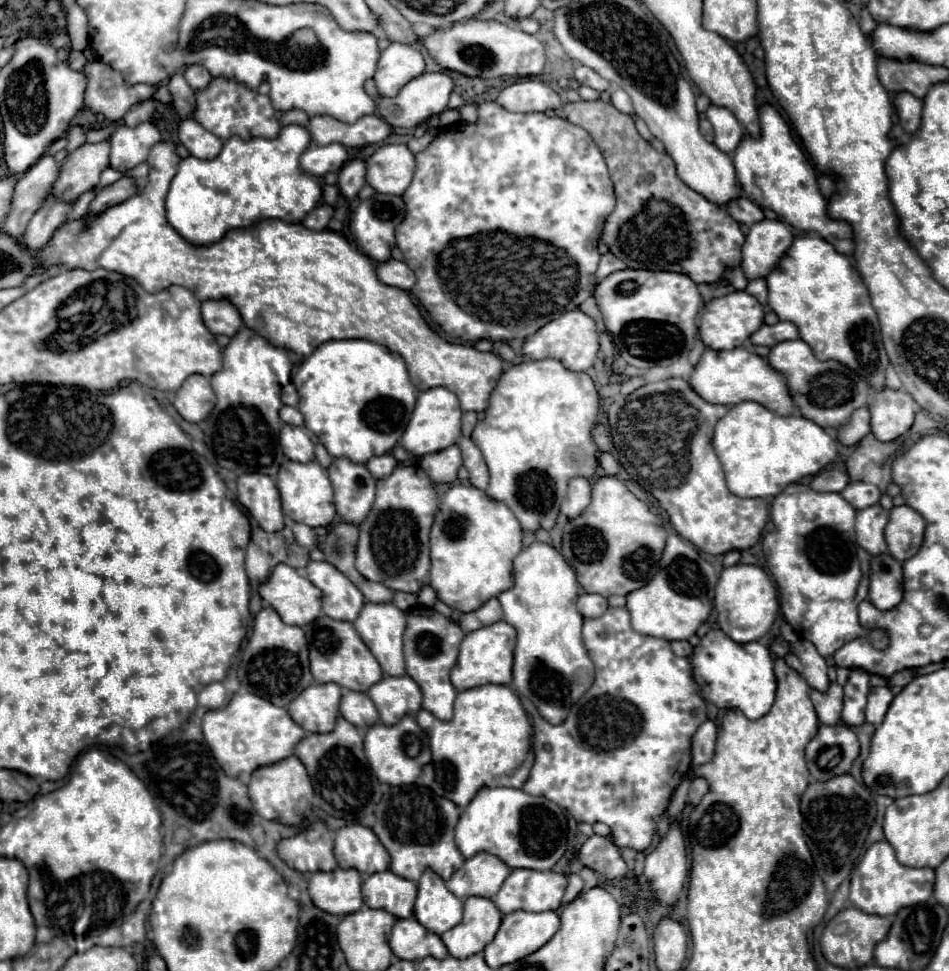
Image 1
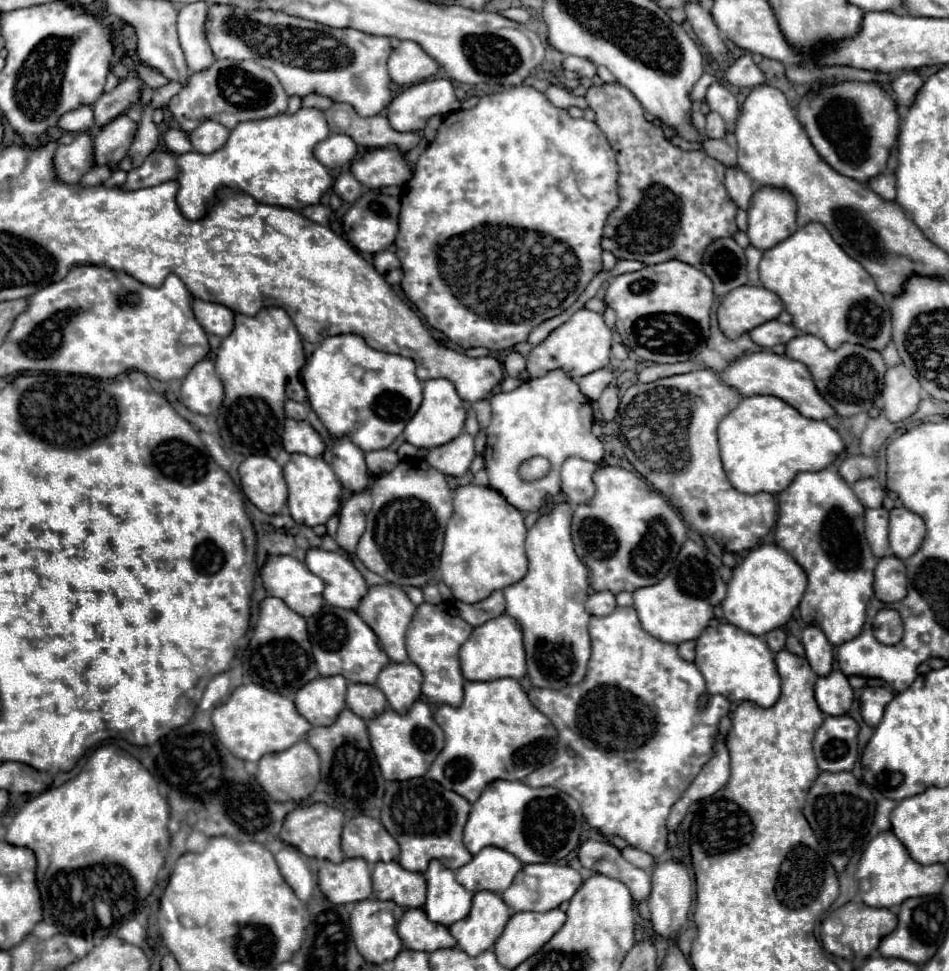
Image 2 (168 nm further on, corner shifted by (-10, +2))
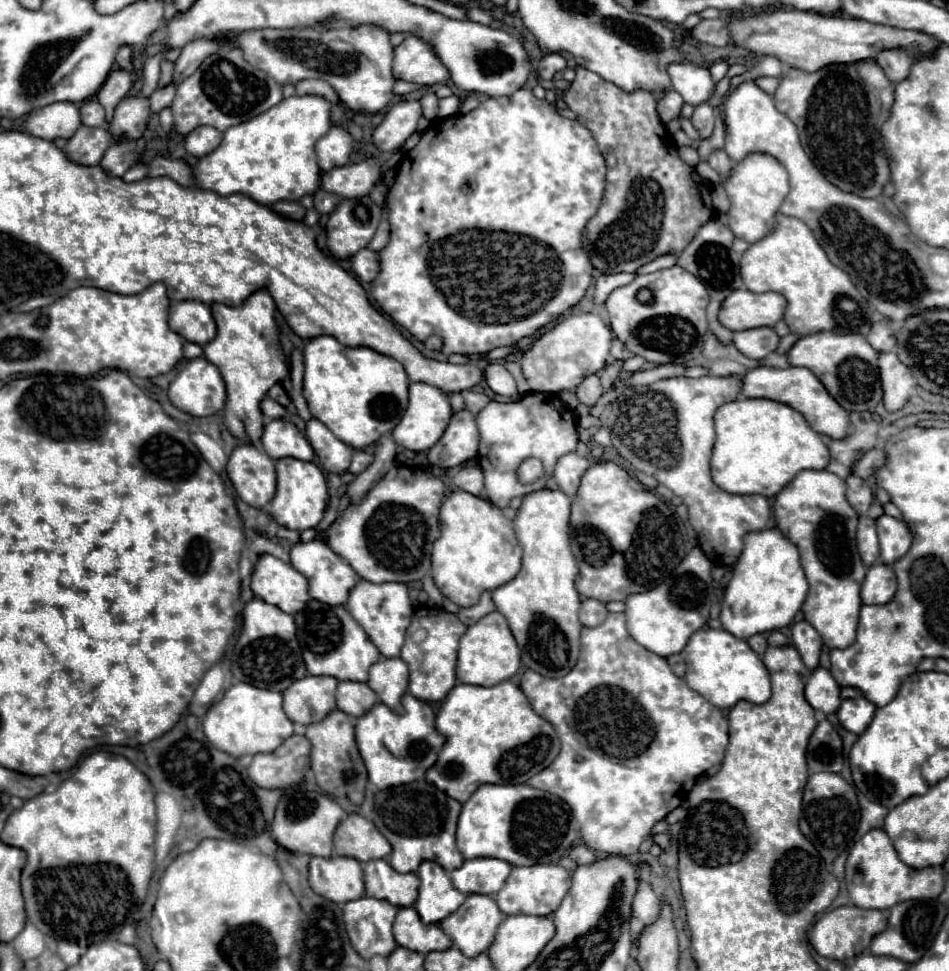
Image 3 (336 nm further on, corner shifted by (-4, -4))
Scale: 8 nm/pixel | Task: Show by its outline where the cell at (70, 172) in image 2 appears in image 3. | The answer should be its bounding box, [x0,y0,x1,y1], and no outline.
[65,125,113,165]

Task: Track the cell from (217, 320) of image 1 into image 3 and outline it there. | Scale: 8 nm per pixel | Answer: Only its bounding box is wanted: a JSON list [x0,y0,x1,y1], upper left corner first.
[169,301,217,345]

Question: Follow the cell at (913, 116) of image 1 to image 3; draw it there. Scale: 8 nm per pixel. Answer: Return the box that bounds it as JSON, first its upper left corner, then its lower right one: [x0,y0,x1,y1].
[875,47,913,85]

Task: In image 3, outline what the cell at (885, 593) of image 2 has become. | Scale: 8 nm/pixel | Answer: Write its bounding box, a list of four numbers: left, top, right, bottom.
[861,563,897,605]

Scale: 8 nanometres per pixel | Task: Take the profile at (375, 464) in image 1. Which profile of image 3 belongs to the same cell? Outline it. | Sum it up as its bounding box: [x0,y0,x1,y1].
[349,451,373,475]

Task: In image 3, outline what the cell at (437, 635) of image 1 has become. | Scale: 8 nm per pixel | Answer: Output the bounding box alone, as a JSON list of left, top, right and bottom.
[401,607,467,701]

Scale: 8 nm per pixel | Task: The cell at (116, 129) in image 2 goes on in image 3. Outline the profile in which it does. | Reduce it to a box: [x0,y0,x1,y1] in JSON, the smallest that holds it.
[109,97,151,139]

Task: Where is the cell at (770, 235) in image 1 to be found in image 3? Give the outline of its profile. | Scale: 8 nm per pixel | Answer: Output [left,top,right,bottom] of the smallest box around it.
[721,153,789,243]

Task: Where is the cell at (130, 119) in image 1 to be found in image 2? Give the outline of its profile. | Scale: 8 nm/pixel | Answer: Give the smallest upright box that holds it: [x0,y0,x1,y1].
[151,81,181,109]

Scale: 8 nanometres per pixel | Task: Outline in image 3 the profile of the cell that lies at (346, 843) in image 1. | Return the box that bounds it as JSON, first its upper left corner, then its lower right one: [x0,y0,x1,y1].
[335,813,391,861]

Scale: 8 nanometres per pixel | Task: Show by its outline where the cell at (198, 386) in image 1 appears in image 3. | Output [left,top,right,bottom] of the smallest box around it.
[167,357,225,415]

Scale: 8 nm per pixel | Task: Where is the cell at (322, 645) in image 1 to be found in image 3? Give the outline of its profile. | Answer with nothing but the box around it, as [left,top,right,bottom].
[295,599,381,681]

